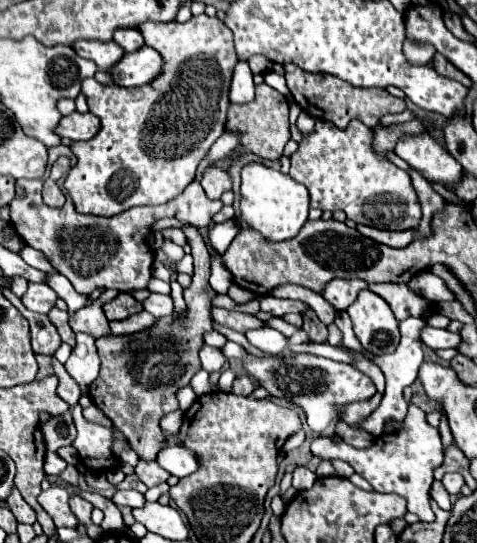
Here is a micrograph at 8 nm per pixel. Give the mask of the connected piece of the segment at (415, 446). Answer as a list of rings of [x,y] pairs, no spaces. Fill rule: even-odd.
[[[409,404],[409,414],[403,420],[403,428],[399,432],[381,434],[379,438],[373,440],[373,444],[369,448],[359,450],[345,442],[333,444],[331,438],[319,436],[311,444],[311,452],[319,458],[329,456],[329,460],[339,458],[339,460],[349,462],[353,466],[353,470],[373,486],[373,490],[395,492],[407,500],[407,510],[417,514],[419,520],[423,520],[423,522],[435,520],[435,514],[429,504],[431,502],[429,490],[433,484],[433,470],[443,460],[443,446],[441,446],[439,430],[425,422],[425,412],[421,408],[417,408],[415,404]]]

